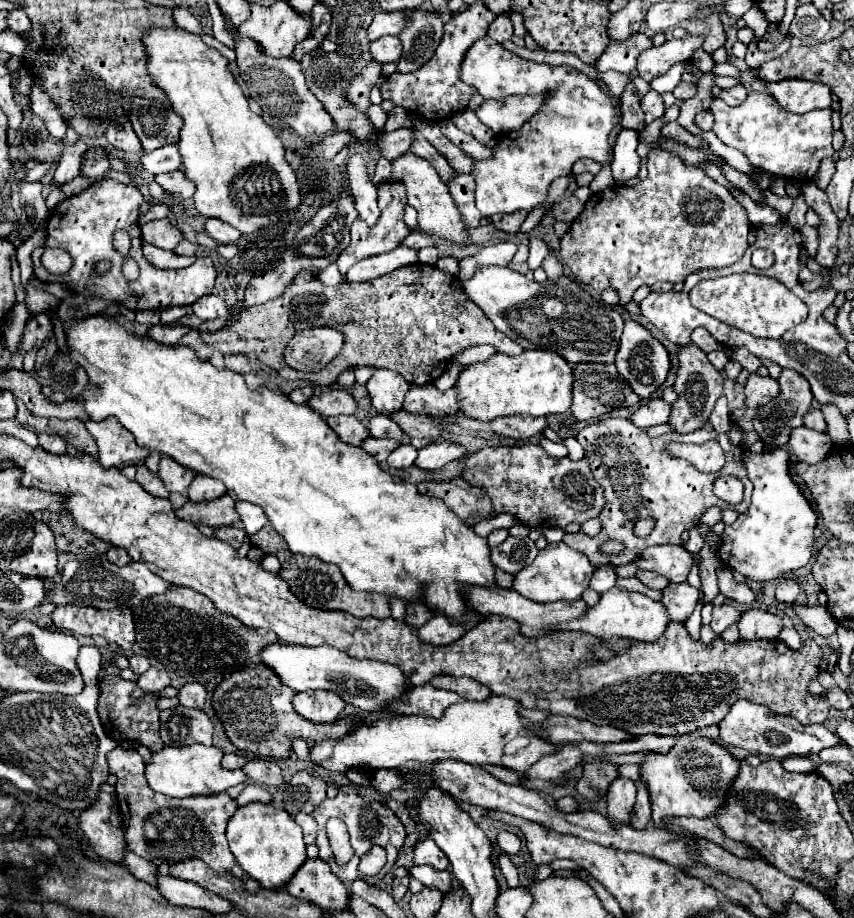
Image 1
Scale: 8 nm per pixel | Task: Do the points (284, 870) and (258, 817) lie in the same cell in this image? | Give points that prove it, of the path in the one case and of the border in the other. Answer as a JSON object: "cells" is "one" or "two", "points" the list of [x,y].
{"cells":"one","points":[[276,857]]}

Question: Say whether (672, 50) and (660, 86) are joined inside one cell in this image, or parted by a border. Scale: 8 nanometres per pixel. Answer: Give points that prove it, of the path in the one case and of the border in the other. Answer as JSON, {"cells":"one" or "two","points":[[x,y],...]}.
{"cells":"two","points":[[650,83],[652,82],[652,80],[658,79],[660,76],[667,74],[668,70],[670,70],[670,68],[672,68],[674,64],[690,61]]}

